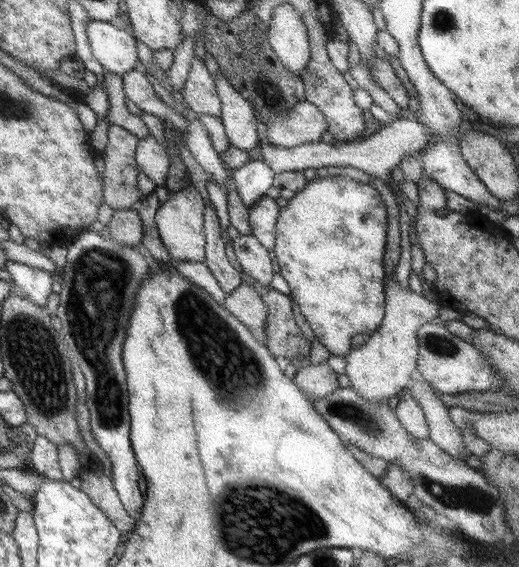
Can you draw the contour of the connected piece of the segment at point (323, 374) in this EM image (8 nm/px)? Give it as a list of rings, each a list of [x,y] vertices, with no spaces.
[[[327,363],[302,364],[292,380],[310,398],[323,398],[338,387],[336,372]]]

